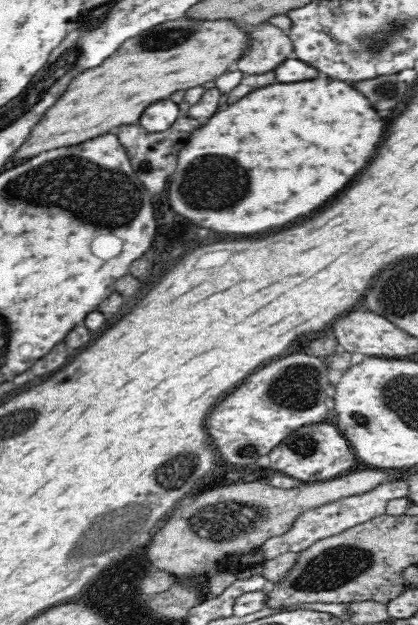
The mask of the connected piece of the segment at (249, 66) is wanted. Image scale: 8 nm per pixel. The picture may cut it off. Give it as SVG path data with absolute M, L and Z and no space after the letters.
M275 25L251 28L248 37L252 38L252 48L238 60L238 70L246 74L264 74L278 68L284 60L296 58L288 31Z

